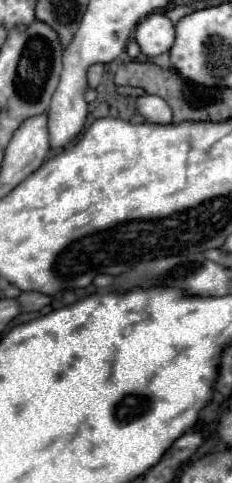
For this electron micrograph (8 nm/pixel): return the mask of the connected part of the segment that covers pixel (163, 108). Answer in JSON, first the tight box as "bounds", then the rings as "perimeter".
{"bounds":[135,95,171,123],"perimeter":[[[141,95],[135,99],[137,113],[143,115],[149,123],[171,123],[171,107],[167,101],[155,95]]]}

